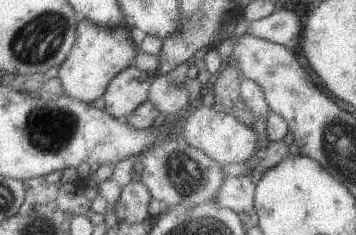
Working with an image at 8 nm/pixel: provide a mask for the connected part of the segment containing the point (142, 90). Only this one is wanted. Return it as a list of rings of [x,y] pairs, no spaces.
[[[134,65],[123,70],[110,83],[102,97],[105,109],[117,119],[128,118],[139,106],[150,99],[150,87],[154,74],[141,71]]]

